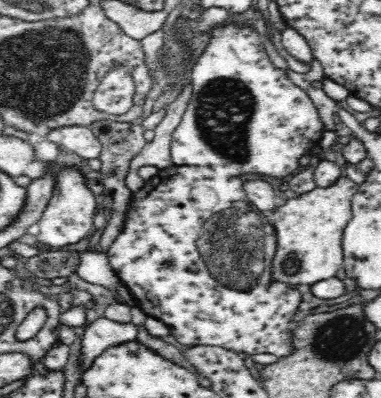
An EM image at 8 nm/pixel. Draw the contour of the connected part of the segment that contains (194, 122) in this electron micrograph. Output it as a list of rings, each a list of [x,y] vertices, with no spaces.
[[[226,20],[221,23],[213,24],[206,32],[208,32],[210,38],[207,41],[203,52],[196,56],[194,64],[191,68],[190,87],[192,87],[192,96],[188,100],[188,106],[180,120],[180,124],[176,126],[176,130],[172,132],[171,143],[171,157],[174,165],[198,165],[209,166],[220,174],[220,176],[236,176],[242,180],[242,188],[244,188],[244,182],[246,182],[246,172],[252,172],[252,174],[268,174],[274,178],[284,178],[288,174],[293,174],[298,168],[298,158],[304,156],[320,143],[322,133],[325,131],[324,123],[320,119],[318,110],[312,103],[312,100],[302,91],[297,85],[294,85],[290,78],[287,76],[286,71],[278,69],[268,58],[268,54],[264,49],[264,35],[262,36],[251,24],[248,22],[238,22]]]

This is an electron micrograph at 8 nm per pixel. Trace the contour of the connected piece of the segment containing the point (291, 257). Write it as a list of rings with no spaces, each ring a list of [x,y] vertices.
[[[340,176],[334,184],[326,188],[316,186],[269,213],[277,234],[277,251],[271,268],[276,280],[308,286],[336,276],[342,268],[342,234],[352,216],[350,200],[356,188],[349,177]]]

